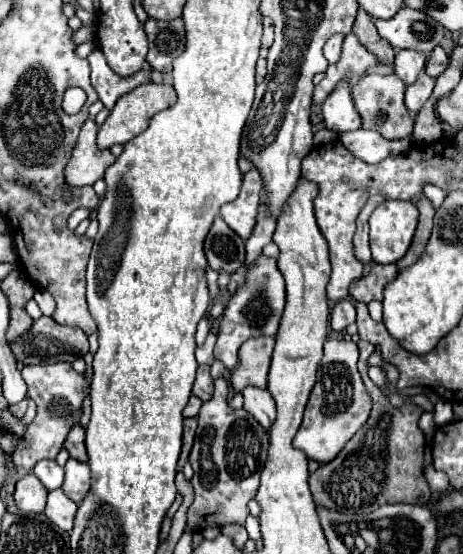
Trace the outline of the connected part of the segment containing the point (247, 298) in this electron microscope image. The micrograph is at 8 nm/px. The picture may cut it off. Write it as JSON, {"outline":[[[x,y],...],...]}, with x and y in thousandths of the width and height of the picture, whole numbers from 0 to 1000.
{"outline":[[[575,460],[557,464],[549,482],[540,482],[531,493],[531,514],[510,532],[501,532],[471,590],[462,644],[475,648],[492,670],[514,659],[514,630],[536,608],[553,608],[562,605],[562,597],[583,597],[583,605],[596,605],[613,558],[613,532],[613,500],[596,478],[596,468],[583,468]]]}

